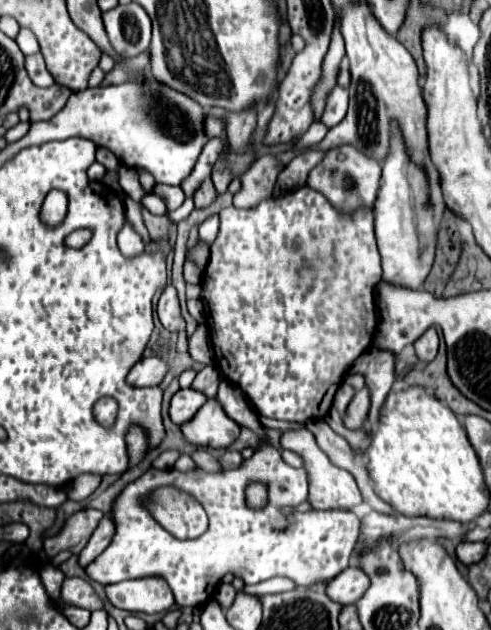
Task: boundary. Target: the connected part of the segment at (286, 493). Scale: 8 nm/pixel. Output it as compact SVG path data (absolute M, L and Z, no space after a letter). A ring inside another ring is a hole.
M263 445L239 469L223 473L205 473L201 469L181 473L177 469L159 471L151 467L145 477L125 485L113 501L113 541L91 565L85 567L85 571L92 581L104 586L141 577L165 577L179 607L195 607L209 601L227 573L241 577L245 585L253 585L275 575L289 577L303 589L317 581L331 581L351 563L361 523L351 511L293 511L289 515L281 511L283 507L299 505L307 496L305 469L289 467L281 459L281 453L271 445ZM249 481L267 483L267 507L257 511L247 509L245 487ZM161 485L175 485L191 493L205 511L209 511L209 529L197 541L175 539L141 505L141 497Z

